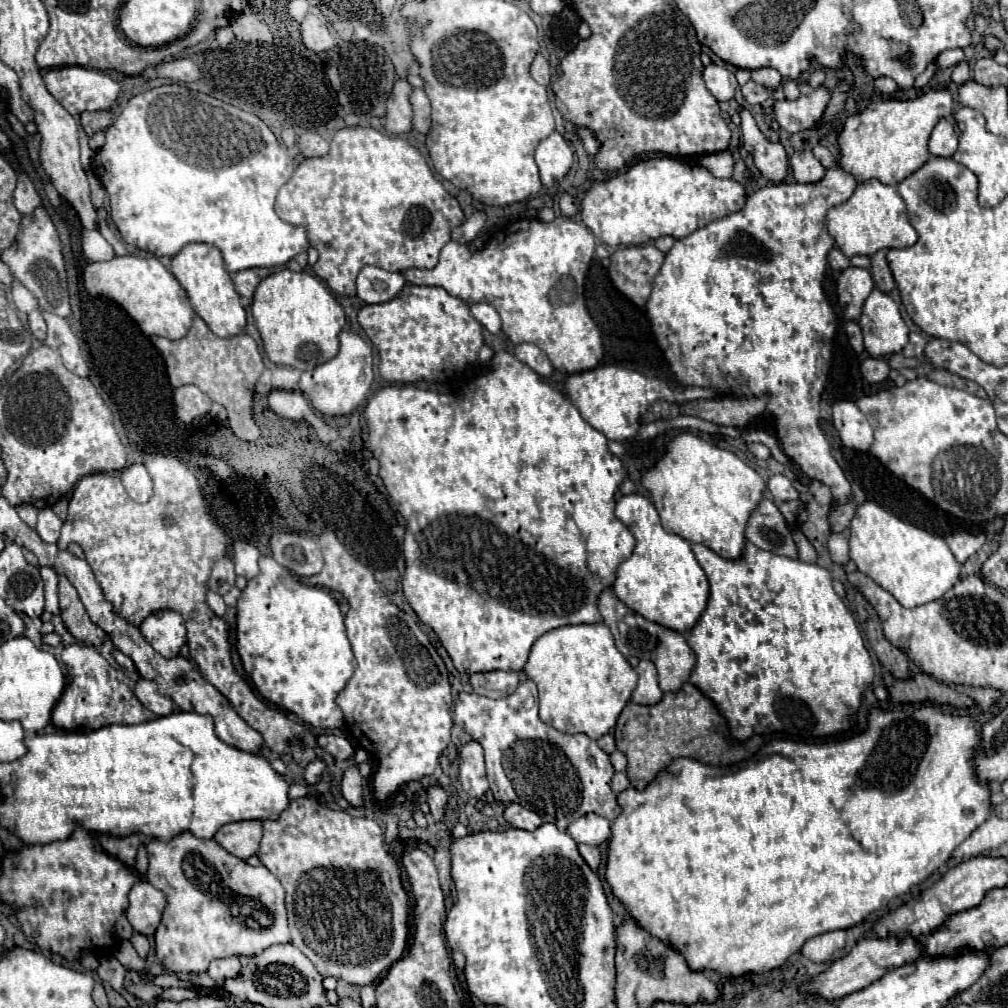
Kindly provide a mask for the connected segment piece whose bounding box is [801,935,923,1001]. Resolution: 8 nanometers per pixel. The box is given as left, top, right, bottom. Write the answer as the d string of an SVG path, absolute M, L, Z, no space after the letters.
M869 935L869 937L861 939L861 941L851 949L849 955L845 955L843 959L833 961L833 965L831 965L825 973L817 975L811 983L803 985L801 991L803 991L803 993L819 993L819 995L827 997L829 1001L837 1001L837 999L849 995L849 993L855 993L855 991L865 989L867 985L875 983L875 981L877 981L879 977L883 977L887 971L891 971L891 969L895 969L895 967L901 967L901 965L905 965L905 963L915 961L921 953L923 953L923 945L921 945L915 937L911 937L911 935L905 935L903 939L899 939L899 937L895 937L895 935L887 935L887 937Z

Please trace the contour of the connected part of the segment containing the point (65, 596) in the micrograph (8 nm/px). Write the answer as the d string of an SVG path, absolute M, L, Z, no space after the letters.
M63 575L59 576L59 605L61 619L73 637L85 645L101 647L107 633L99 625L93 625L75 587Z

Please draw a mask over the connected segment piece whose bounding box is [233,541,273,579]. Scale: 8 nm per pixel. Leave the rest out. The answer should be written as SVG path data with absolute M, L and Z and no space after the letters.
M235 541L233 543L233 563L235 563L237 575L251 579L251 577L261 573L261 567L259 567L261 557L273 557L272 551L271 555L264 556L257 551L255 545L249 545L247 541Z

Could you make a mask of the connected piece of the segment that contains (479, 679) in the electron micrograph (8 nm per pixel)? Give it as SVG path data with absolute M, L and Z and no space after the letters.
M489 671L489 673L471 673L469 679L473 691L477 695L485 695L491 699L511 695L519 685L519 675L515 671Z

